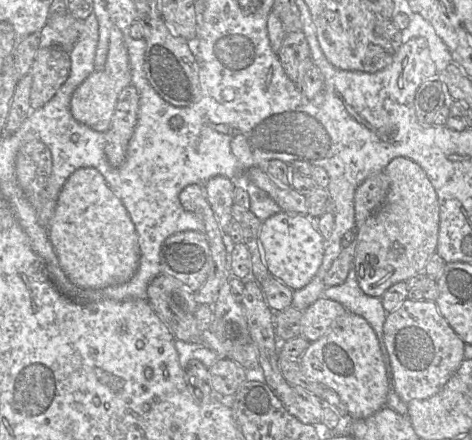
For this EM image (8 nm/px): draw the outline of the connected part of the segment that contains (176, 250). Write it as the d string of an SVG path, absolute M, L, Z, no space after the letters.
M182 231L169 236L160 251L161 271L181 281L196 292L210 270L210 248L204 233Z

